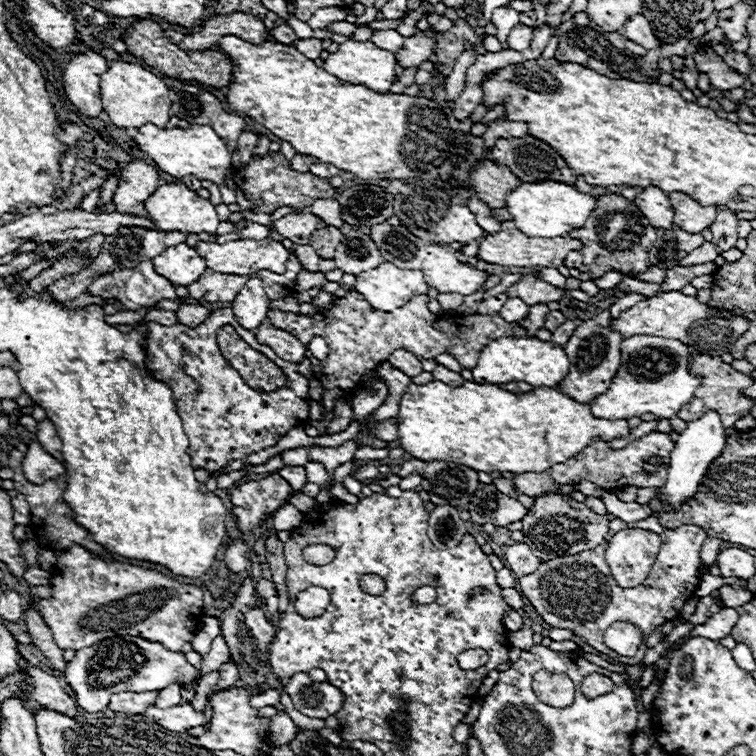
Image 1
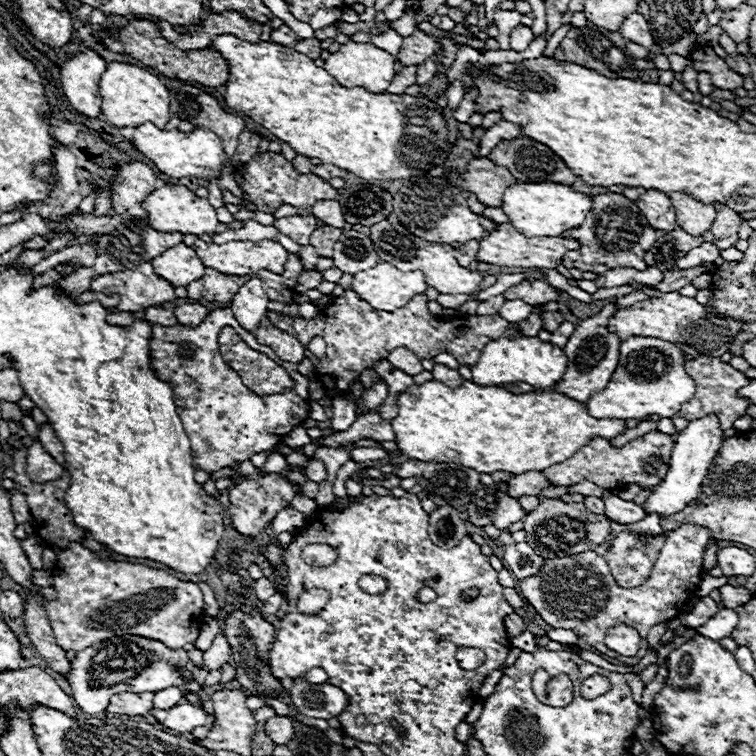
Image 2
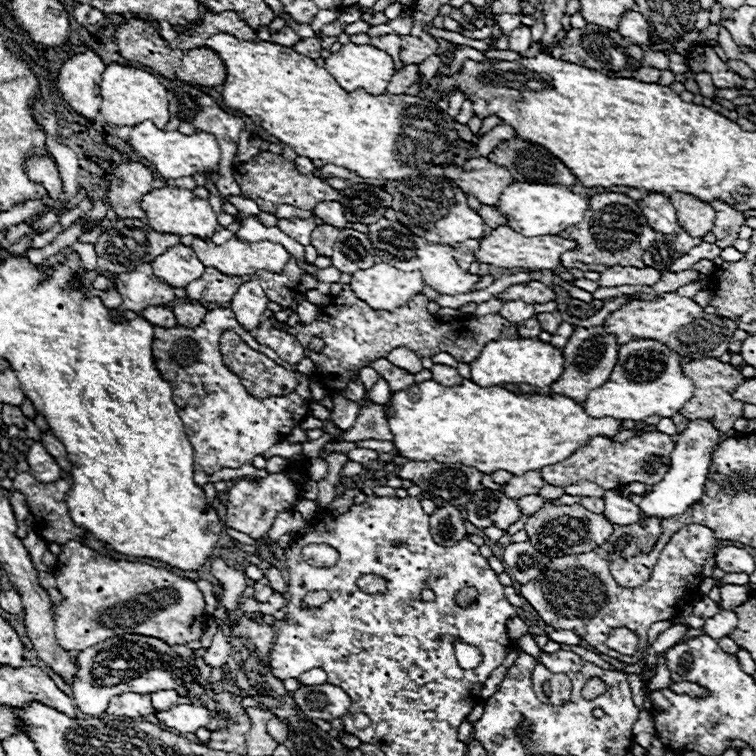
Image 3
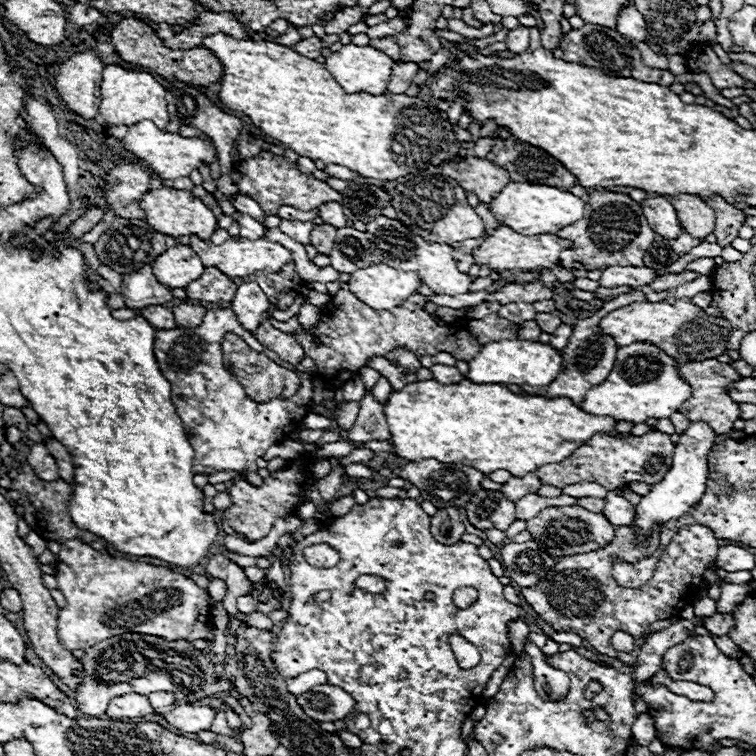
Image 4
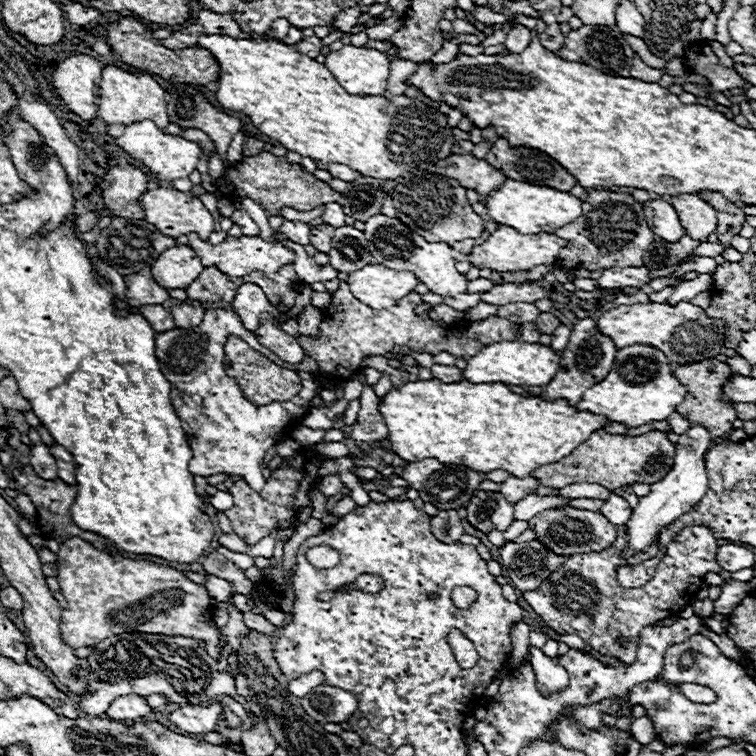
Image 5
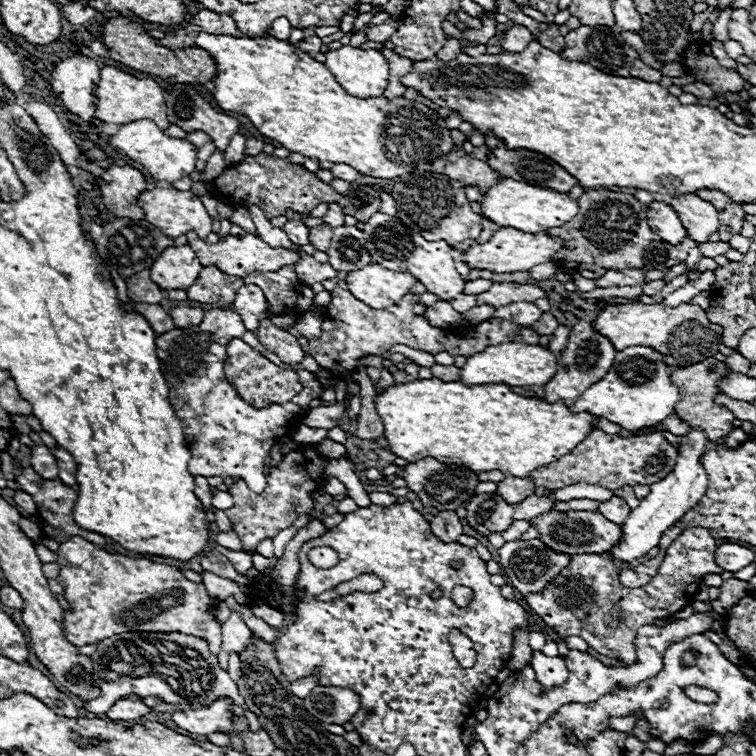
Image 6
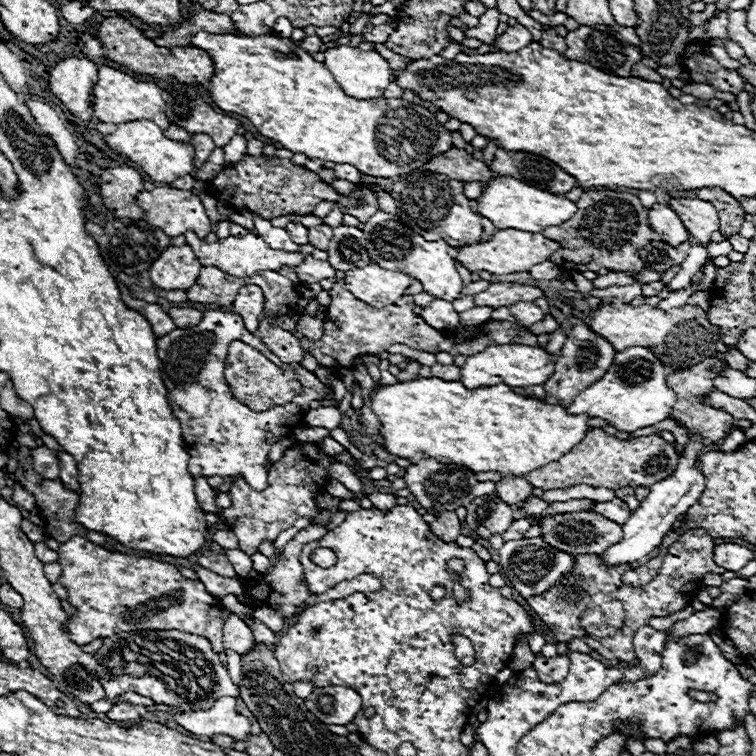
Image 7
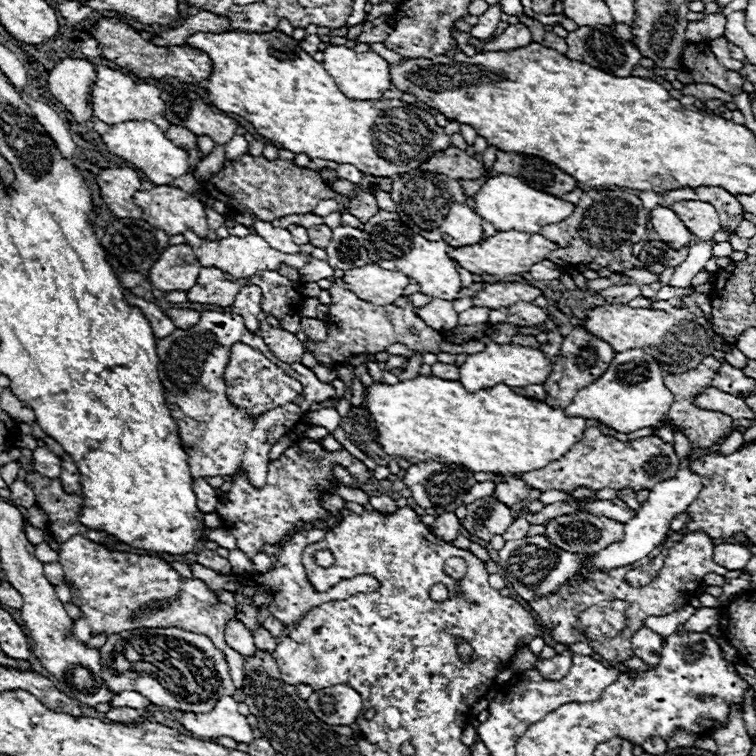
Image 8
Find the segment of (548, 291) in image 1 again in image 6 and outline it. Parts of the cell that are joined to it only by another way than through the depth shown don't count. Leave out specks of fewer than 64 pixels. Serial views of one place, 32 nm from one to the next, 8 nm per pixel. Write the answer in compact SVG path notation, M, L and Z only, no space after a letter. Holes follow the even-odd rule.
M504 282L504 284L492 284L490 290L476 296L476 304L488 304L494 308L512 304L512 302L534 302L538 298L546 298L546 292L538 288L536 284L516 284L516 282Z

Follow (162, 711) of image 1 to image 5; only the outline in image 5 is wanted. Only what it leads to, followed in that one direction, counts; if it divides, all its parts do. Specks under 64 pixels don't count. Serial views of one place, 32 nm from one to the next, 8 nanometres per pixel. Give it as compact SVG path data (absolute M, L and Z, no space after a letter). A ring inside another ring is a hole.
M210 704L210 706L184 706L170 714L170 720L190 732L190 734L208 734L216 728L216 722L222 714L222 704Z

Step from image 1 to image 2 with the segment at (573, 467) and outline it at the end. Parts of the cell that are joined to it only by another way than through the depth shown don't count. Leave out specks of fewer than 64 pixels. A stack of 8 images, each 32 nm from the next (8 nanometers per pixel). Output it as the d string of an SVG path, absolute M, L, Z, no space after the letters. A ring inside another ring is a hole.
M648 432L642 438L630 440L620 448L612 446L612 442L606 438L594 438L582 450L578 450L578 454L574 454L566 462L560 462L558 466L550 466L542 470L542 474L548 478L548 482L554 482L554 486L572 486L582 480L590 480L606 490L618 488L622 484L656 486L664 480L668 472L672 448L674 448L674 440L662 432Z

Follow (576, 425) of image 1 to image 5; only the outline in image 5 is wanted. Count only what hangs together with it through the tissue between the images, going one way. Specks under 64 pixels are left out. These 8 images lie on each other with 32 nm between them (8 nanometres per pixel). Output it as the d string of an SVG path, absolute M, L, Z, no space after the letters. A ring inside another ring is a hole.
M436 378L416 380L400 388L392 388L384 398L378 400L378 410L388 428L390 450L406 462L418 462L432 456L442 464L464 464L476 472L506 470L516 478L524 478L540 466L562 460L594 430L600 430L604 422L610 422L590 412L578 412L564 400L548 402L538 396L526 398L514 394L504 384L470 384L464 380L444 384Z

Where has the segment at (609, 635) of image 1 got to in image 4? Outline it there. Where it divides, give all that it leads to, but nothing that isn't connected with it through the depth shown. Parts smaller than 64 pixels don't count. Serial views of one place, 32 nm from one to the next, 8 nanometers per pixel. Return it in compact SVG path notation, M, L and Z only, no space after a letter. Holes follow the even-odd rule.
M616 632L612 636L612 646L618 650L632 650L634 648L634 638L624 634L624 632Z

